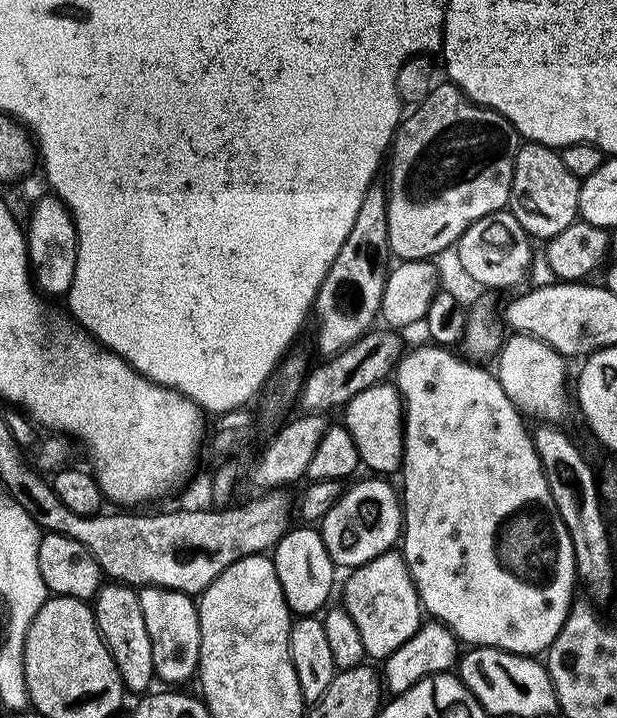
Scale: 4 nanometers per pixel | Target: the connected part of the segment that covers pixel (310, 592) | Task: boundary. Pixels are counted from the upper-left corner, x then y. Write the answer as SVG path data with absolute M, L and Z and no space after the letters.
M289 527L271 549L270 555L274 570L278 570L278 582L282 582L282 594L290 611L297 617L316 616L329 603L328 595L332 592L332 579L335 578L337 569L326 550L326 542L320 536L319 527L300 527L302 528Z

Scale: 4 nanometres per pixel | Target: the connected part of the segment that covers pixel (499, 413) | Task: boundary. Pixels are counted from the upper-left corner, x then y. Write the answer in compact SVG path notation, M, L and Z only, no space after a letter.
M425 342L417 348L409 347L396 363L394 383L404 402L404 492L402 488L402 555L408 573L420 595L420 602L425 613L428 612L433 621L445 624L457 641L468 646L481 648L501 648L503 652L511 652L513 656L535 657L547 653L548 647L558 638L558 630L562 630L562 622L566 622L568 612L572 608L574 593L578 588L576 575L576 559L574 546L570 542L566 522L562 522L562 514L558 514L558 506L554 506L554 498L550 498L550 486L546 486L546 478L542 470L542 462L534 450L534 442L530 435L529 425L524 425L525 417L514 402L507 397L496 374L479 368L479 363L471 362L463 355L455 356L449 350L433 342Z

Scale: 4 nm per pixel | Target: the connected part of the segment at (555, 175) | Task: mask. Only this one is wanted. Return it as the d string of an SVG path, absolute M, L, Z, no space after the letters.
M521 143L514 162L514 178L510 186L507 211L512 212L514 218L518 218L522 230L526 230L533 241L547 242L550 238L554 238L554 234L562 234L562 230L566 230L566 226L573 224L579 217L578 198L581 183L581 177L566 170L566 162L562 162L557 149L547 148L544 144Z

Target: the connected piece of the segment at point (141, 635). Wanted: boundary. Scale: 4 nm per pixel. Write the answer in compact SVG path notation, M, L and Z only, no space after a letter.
M105 583L94 597L94 611L96 625L118 666L118 674L122 678L125 689L129 693L147 693L153 687L151 684L154 684L156 671L154 654L150 646L150 634L146 634L146 622L142 618L139 591L123 583Z

